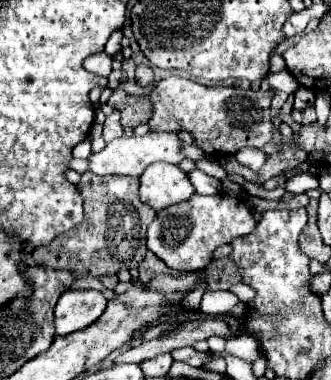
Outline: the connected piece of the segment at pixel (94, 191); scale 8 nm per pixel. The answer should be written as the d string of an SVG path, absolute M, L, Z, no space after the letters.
M84 172L76 186L84 198L84 220L78 228L72 228L52 240L48 246L40 246L32 252L38 266L68 268L74 276L82 274L116 274L122 268L136 268L146 254L146 228L154 220L156 212L140 202L138 178L132 176L96 176Z

